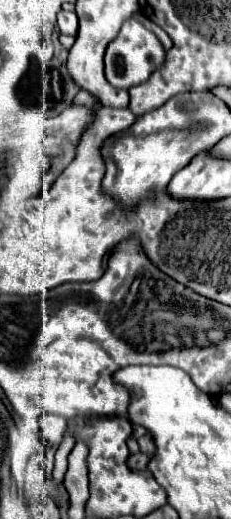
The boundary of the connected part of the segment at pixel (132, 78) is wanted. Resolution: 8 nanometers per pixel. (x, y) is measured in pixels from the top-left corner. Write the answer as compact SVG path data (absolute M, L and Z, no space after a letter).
M137 17L123 21L119 35L107 45L105 53L105 77L113 87L129 89L131 85L139 85L149 79L149 75L163 61L165 51L153 31L149 31Z

